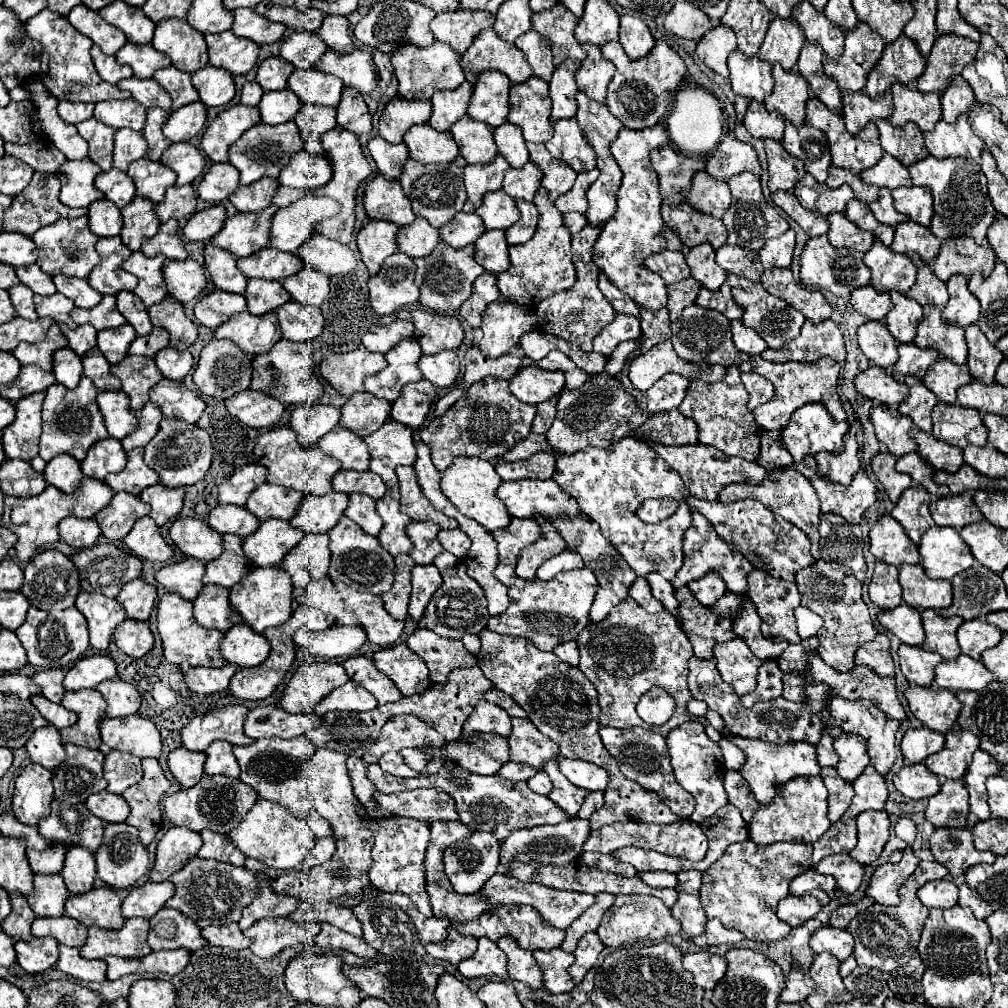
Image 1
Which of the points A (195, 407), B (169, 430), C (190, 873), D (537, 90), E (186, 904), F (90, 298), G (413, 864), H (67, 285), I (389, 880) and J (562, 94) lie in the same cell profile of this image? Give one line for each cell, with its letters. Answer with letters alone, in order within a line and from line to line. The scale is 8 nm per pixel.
A
B
C E
D
F H
G I
J

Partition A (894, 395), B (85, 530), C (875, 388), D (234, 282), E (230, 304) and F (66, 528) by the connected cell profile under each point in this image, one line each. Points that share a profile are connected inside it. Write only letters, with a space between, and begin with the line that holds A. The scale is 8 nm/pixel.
A C
B F
D
E

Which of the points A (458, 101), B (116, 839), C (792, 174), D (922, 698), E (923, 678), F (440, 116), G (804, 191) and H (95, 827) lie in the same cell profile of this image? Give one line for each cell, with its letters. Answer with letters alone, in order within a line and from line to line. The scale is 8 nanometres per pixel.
A F
B
C
D
E
G
H

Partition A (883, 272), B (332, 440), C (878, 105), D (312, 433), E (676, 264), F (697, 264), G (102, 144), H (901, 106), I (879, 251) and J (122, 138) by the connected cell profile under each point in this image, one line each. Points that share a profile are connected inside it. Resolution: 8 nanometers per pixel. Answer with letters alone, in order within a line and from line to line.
A I
B
C
D
E
F
G
H
J

